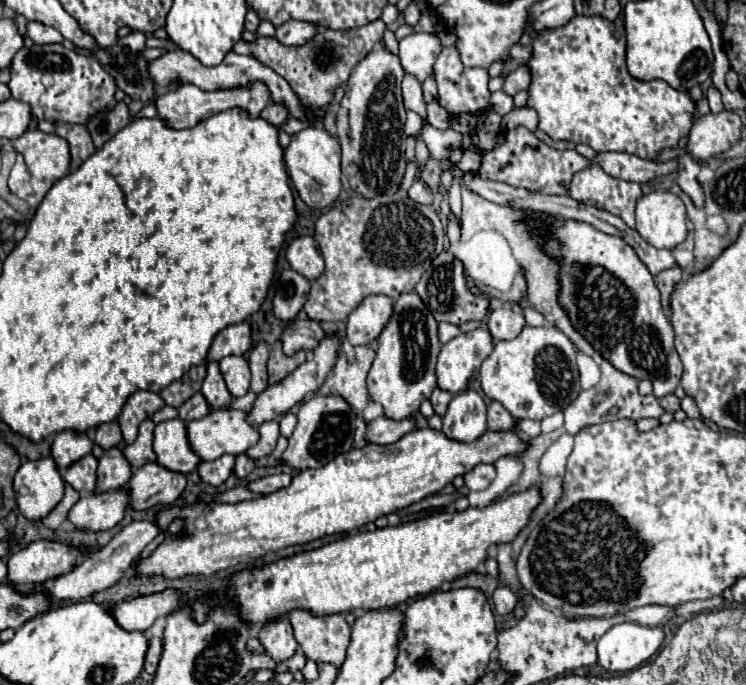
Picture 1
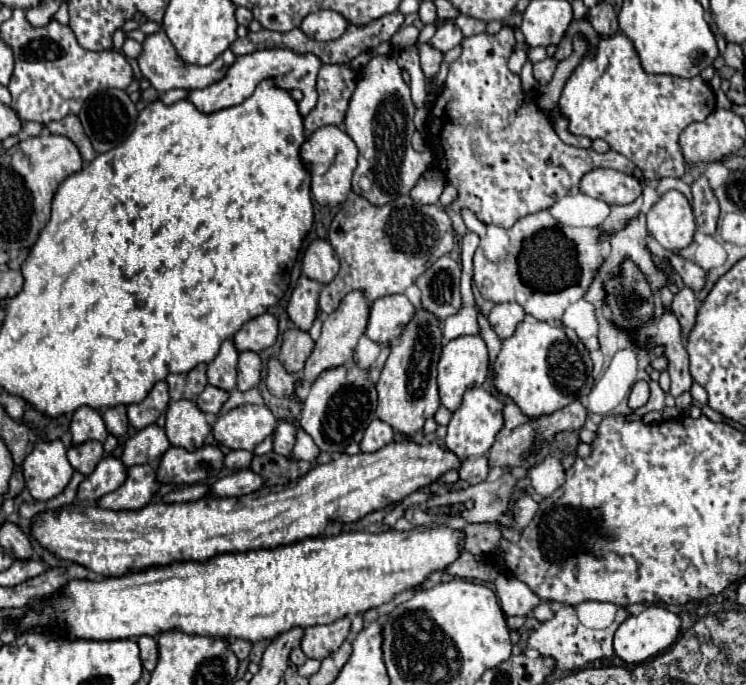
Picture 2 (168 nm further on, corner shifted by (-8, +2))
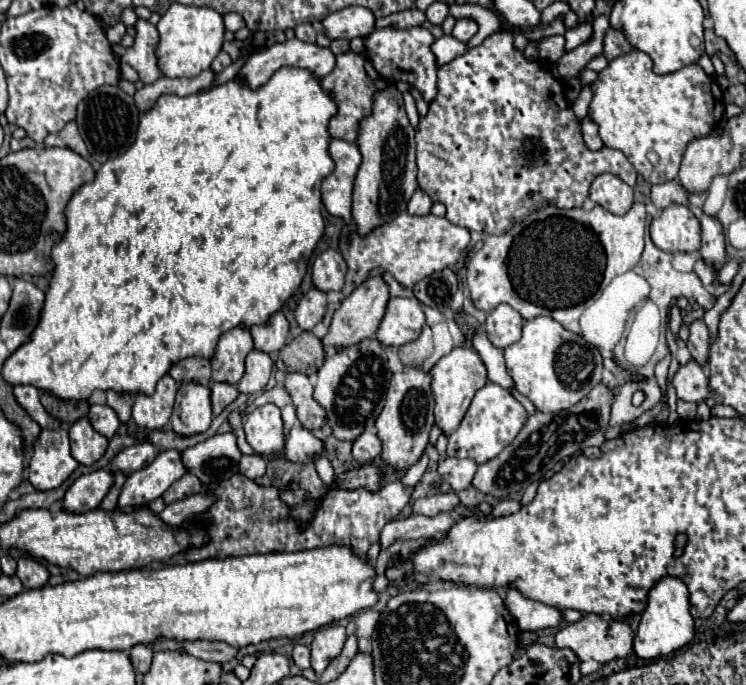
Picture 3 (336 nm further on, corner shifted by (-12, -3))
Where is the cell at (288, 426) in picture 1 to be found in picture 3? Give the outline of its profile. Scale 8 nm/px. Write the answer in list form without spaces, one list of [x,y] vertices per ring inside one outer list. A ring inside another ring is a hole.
[[[320,457],[320,459],[316,459],[314,465],[316,465],[316,471],[318,471],[320,479],[322,479],[326,485],[332,485],[332,481],[334,481],[334,469],[332,469],[328,457]]]

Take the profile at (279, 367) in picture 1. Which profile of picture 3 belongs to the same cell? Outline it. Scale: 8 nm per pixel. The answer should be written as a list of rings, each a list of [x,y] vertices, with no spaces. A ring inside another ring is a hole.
[[[304,331],[280,351],[280,359],[284,361],[288,373],[312,375],[322,367],[326,351],[322,341],[312,331]]]

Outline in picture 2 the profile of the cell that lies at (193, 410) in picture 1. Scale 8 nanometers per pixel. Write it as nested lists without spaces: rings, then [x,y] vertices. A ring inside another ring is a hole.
[[[206,386],[204,388],[204,392],[198,396],[198,400],[196,400],[196,404],[198,404],[198,408],[202,410],[202,412],[206,412],[206,414],[218,414],[220,412],[220,408],[222,408],[222,404],[228,400],[228,392],[224,392],[224,390],[218,390],[218,388],[214,388],[214,386]]]

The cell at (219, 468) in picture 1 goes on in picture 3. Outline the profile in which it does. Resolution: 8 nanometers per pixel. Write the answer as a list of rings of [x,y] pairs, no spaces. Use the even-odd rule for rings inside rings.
[[[244,455],[240,461],[240,473],[248,479],[258,479],[266,471],[266,459],[260,455]]]

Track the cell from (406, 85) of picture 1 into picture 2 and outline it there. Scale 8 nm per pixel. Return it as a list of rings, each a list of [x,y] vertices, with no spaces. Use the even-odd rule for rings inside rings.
[[[422,44],[418,48],[420,52],[420,66],[422,66],[422,72],[426,76],[426,80],[432,80],[436,74],[438,74],[438,66],[442,62],[442,52],[430,48],[428,44]]]

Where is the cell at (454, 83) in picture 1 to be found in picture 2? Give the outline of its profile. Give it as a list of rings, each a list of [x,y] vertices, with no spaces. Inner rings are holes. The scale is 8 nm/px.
[[[504,26],[494,36],[476,34],[460,42],[462,54],[450,64],[446,88],[432,106],[430,130],[426,134],[428,144],[434,144],[436,150],[436,168],[444,172],[448,184],[458,188],[458,200],[452,204],[452,208],[470,208],[478,220],[504,228],[510,228],[516,220],[528,214],[546,210],[566,194],[580,192],[580,178],[594,168],[614,168],[626,174],[632,174],[634,170],[634,164],[614,150],[598,154],[594,150],[568,146],[558,138],[548,116],[536,106],[534,98],[520,88],[520,78],[506,66],[514,44],[514,32],[508,26]]]

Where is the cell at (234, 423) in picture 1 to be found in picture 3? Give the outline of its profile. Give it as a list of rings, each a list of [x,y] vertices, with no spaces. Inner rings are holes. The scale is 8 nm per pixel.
[[[268,403],[246,415],[244,431],[246,431],[246,441],[256,453],[268,457],[278,451],[284,451],[286,443],[284,421],[276,405]]]

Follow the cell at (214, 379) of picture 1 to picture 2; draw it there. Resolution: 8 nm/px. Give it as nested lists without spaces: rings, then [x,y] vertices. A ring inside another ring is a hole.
[[[226,340],[218,356],[208,364],[208,382],[226,392],[234,390],[236,388],[236,364],[238,364],[238,352],[232,340]]]

